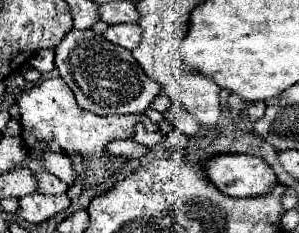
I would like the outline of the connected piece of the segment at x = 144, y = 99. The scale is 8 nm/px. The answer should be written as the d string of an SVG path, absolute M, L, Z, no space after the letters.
M70 30L54 48L56 68L60 78L70 86L80 108L108 116L108 114L142 114L150 102L160 94L158 84L144 76L130 50L114 46L104 36L92 30Z

